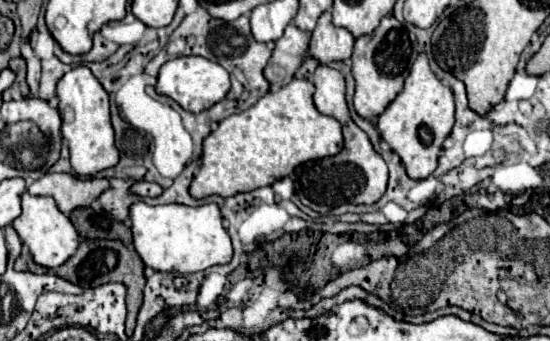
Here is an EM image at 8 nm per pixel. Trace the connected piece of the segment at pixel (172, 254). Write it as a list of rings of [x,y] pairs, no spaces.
[[[134,202],[130,206],[130,220],[132,220],[132,236],[134,248],[142,262],[158,272],[200,272],[216,264],[228,264],[232,260],[232,242],[222,226],[222,214],[216,204],[204,206],[184,206],[184,204],[158,204],[150,206],[146,202]]]

